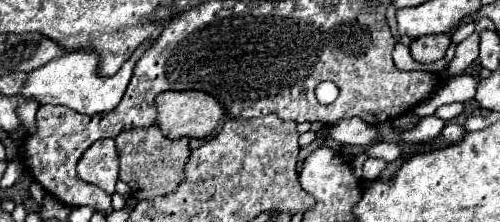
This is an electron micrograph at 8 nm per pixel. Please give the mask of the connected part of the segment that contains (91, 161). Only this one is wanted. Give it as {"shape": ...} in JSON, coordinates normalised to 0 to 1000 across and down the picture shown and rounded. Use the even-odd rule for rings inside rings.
{"shape":[[[208,622],[188,640],[156,721],[156,793],[168,820],[192,829],[216,874],[228,874],[228,838],[236,811],[236,703],[224,622]]]}

